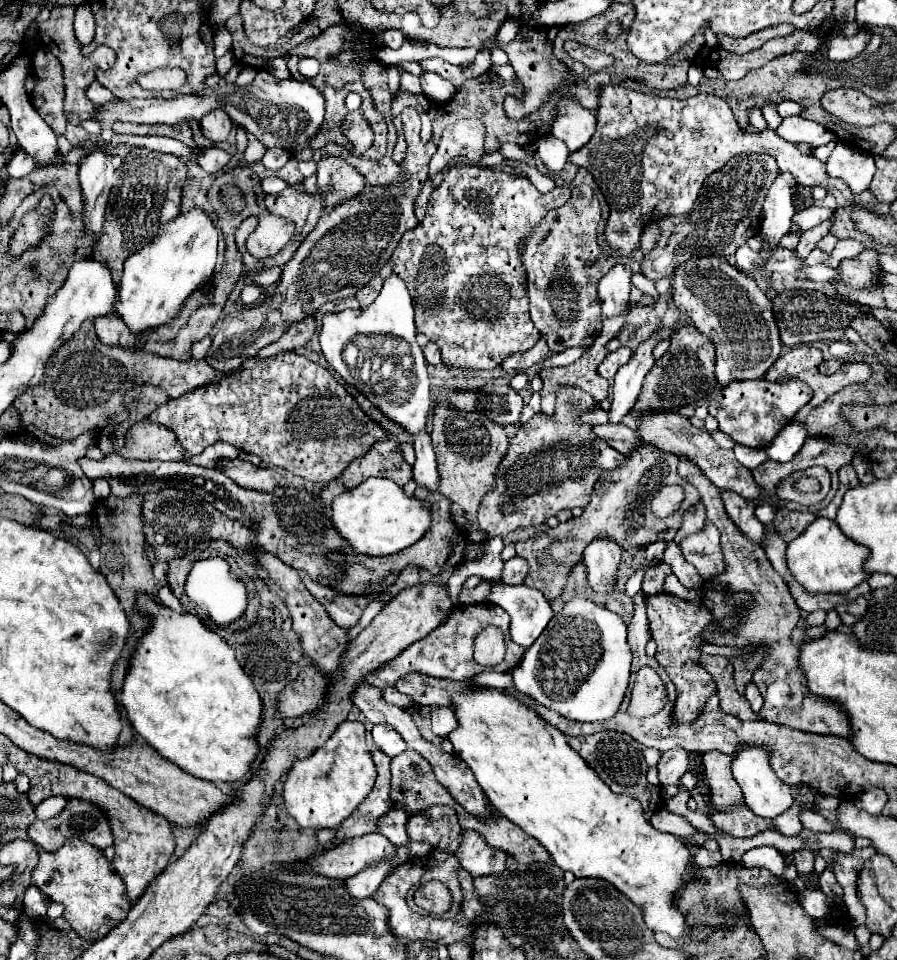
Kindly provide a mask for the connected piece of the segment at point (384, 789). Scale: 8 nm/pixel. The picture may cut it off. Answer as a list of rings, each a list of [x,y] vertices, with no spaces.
[[[375,746],[371,750],[371,754],[373,754],[373,760],[377,766],[377,782],[375,782],[373,790],[367,794],[367,800],[363,802],[363,806],[359,806],[353,812],[353,816],[349,816],[337,828],[337,842],[343,842],[343,840],[355,838],[355,836],[363,836],[367,832],[375,832],[379,818],[391,810],[391,802],[389,802],[391,758],[385,752],[379,752],[379,748],[375,748]]]

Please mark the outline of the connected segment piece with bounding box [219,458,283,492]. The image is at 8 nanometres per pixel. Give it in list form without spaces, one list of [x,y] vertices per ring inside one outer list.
[[[239,458],[233,460],[221,460],[219,470],[231,478],[235,484],[247,490],[259,490],[259,492],[271,492],[275,486],[283,484],[281,476],[271,472],[269,468],[259,468],[249,462],[243,462]]]

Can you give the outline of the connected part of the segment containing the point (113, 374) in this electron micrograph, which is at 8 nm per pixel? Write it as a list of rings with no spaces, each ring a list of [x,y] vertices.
[[[85,320],[81,330],[51,354],[47,362],[47,372],[35,388],[27,388],[23,396],[15,398],[15,406],[21,414],[27,432],[49,446],[59,446],[67,440],[77,438],[83,432],[99,432],[113,428],[123,422],[129,414],[123,406],[127,390],[141,384],[153,384],[167,392],[169,400],[175,400],[195,388],[207,384],[219,384],[219,380],[231,376],[231,372],[219,372],[201,360],[171,360],[143,348],[121,348],[105,346],[95,336],[91,320]]]

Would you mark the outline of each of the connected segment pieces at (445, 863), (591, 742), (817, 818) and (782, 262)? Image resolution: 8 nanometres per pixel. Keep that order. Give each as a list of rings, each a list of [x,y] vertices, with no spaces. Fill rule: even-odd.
[[[431,850],[427,856],[421,858],[421,864],[425,868],[425,874],[421,876],[420,884],[426,883],[427,880],[439,878],[449,886],[453,902],[451,908],[443,916],[445,916],[445,919],[454,917],[460,910],[463,900],[463,892],[461,892],[459,878],[457,878],[457,874],[461,870],[459,860],[453,854],[447,854],[447,852],[441,852],[441,850]]]
[[[599,732],[599,734],[591,734],[591,736],[571,736],[567,738],[571,748],[575,752],[579,752],[579,756],[599,774],[599,778],[603,778],[603,782],[615,792],[615,794],[629,794],[631,798],[639,800],[647,806],[651,788],[649,782],[645,778],[647,774],[647,764],[643,758],[643,746],[639,742],[635,742],[631,736],[621,734],[621,732]]]
[[[801,810],[799,820],[801,820],[803,828],[807,828],[807,830],[813,830],[813,832],[833,832],[831,824],[821,814],[817,814],[813,810]]]
[[[763,244],[763,256],[765,256],[765,270],[767,272],[779,272],[783,278],[785,276],[793,276],[799,280],[807,280],[807,276],[803,276],[803,266],[805,262],[797,256],[795,250],[785,250],[785,248],[777,248],[775,252],[767,252],[767,244]]]

